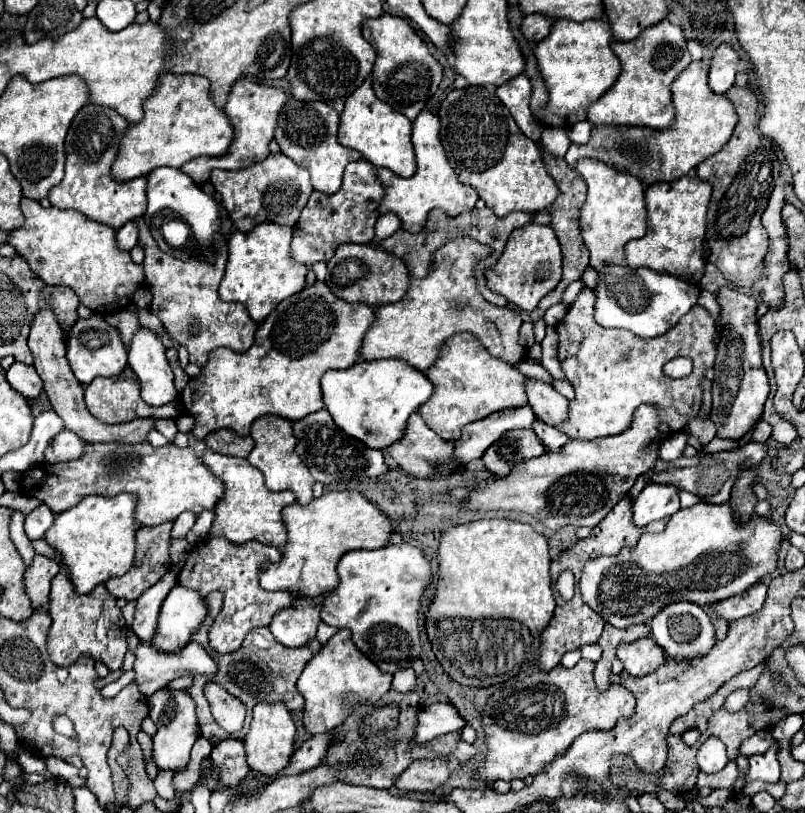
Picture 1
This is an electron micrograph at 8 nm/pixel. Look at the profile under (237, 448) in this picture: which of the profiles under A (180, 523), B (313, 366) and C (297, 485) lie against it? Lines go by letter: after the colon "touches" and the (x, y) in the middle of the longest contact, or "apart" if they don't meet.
A: apart
B: touches (227, 428)
C: touches (252, 445)

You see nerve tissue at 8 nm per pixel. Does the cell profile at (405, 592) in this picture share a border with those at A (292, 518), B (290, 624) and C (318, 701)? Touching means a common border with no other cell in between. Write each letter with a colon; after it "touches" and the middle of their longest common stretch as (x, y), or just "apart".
A: touches (353, 550)
B: touches (320, 611)
C: touches (363, 653)

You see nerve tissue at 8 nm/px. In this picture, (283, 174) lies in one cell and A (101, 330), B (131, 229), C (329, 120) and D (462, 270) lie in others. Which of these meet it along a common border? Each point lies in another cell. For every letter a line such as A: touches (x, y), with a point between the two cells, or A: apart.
A: apart
B: apart
C: touches (300, 166)
D: apart

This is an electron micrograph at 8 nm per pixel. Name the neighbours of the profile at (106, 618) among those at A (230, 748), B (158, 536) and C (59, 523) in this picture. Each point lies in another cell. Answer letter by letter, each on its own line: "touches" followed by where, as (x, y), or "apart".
A: apart
B: touches (110, 592)
C: touches (76, 587)

